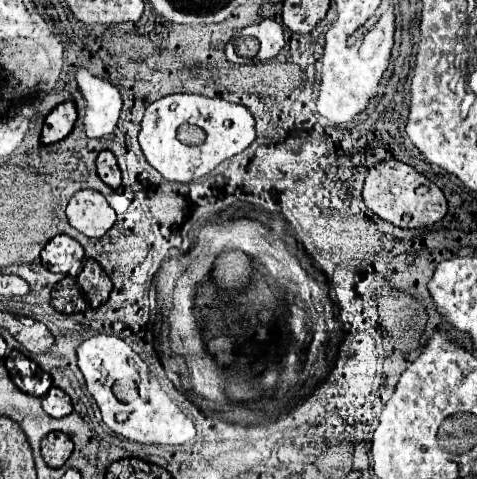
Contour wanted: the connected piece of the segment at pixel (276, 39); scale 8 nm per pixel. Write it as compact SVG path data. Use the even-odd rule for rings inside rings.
M262 20L250 24L240 34L254 36L260 40L260 50L256 54L256 60L270 60L278 56L278 52L284 48L284 26L276 20Z

